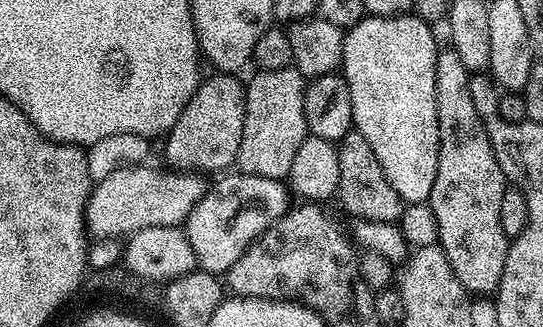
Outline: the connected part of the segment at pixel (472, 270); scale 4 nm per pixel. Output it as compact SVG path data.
M451 48L439 49L438 59L436 60L436 116L438 117L438 159L436 160L436 181L432 183L432 192L430 193L429 205L432 208L432 216L436 216L438 225L437 245L448 256L452 268L456 272L456 280L474 296L490 296L497 291L500 284L500 276L504 276L504 260L508 260L511 239L507 238L504 228L500 228L500 200L504 197L507 188L507 180L500 164L496 160L496 152L492 152L492 144L488 140L488 132L484 128L482 118L476 116L476 108L472 104L472 91L468 89L471 73L466 70L463 61L460 60L456 52Z

